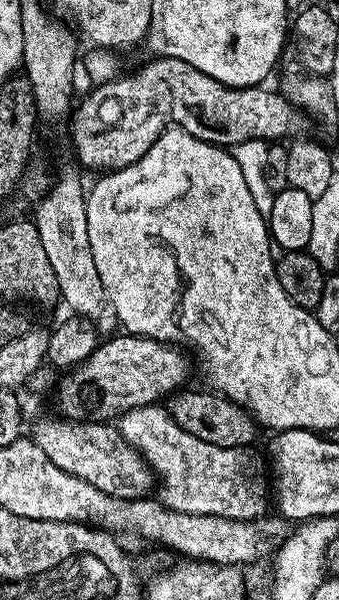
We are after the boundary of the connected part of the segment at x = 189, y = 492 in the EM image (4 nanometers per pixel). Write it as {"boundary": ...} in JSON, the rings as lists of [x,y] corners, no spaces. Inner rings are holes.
{"boundary":[[[162,405],[134,407],[118,416],[116,426],[122,439],[140,452],[154,472],[157,502],[168,510],[249,520],[267,514],[268,463],[254,449],[208,445],[208,441],[184,433]]]}

